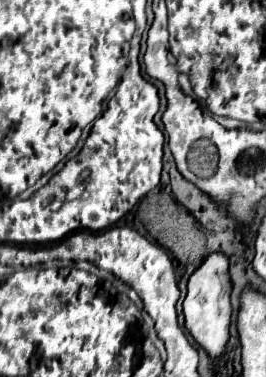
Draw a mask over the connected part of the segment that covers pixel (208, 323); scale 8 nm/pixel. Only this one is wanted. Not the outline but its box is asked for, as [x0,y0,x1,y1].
[183,252,231,360]

